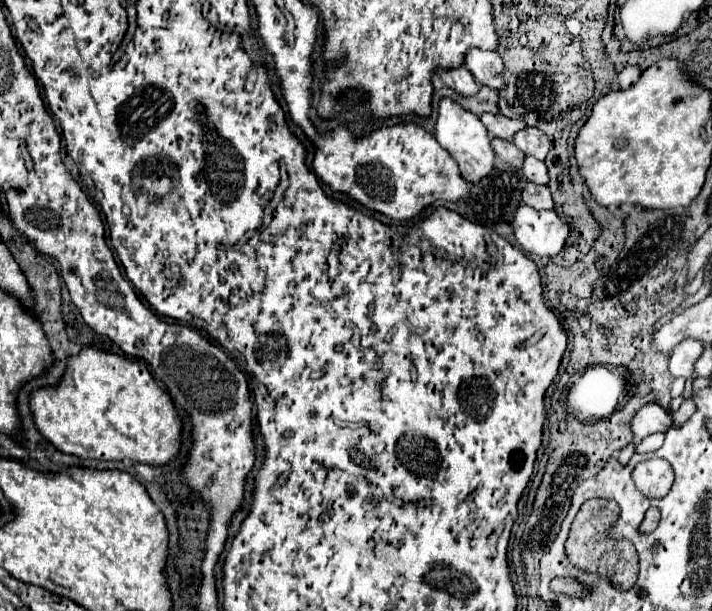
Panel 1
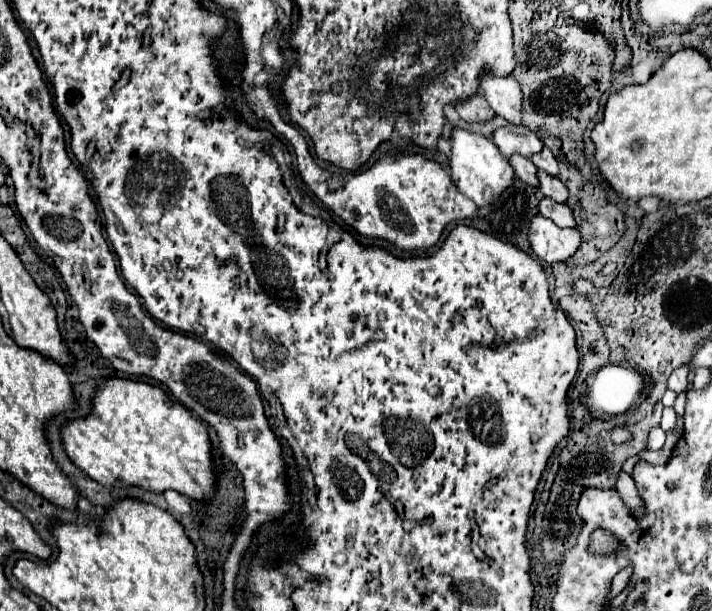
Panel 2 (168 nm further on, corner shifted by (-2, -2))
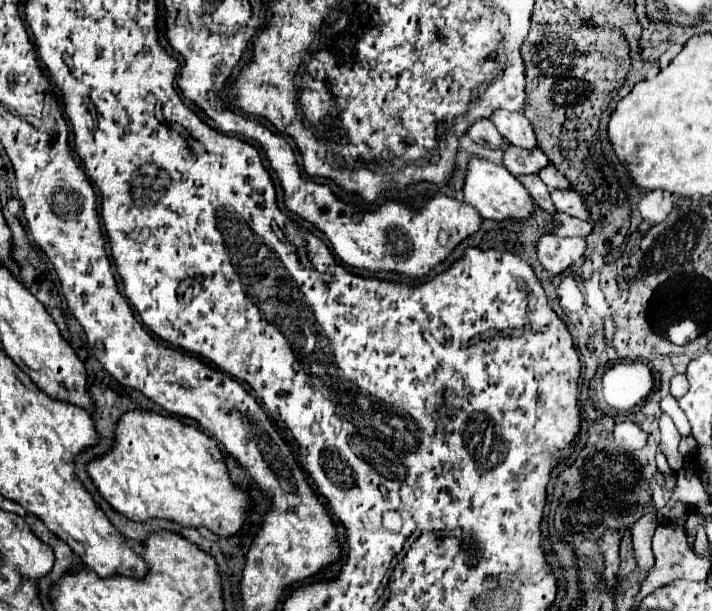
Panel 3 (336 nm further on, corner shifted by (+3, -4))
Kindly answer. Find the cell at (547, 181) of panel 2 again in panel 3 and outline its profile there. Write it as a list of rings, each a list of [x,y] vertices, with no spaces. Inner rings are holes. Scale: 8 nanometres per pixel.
[[[554,189],[550,193],[550,197],[554,201],[556,211],[562,211],[562,213],[568,213],[568,215],[574,215],[574,217],[590,221],[588,211],[586,211],[580,195],[574,189]]]

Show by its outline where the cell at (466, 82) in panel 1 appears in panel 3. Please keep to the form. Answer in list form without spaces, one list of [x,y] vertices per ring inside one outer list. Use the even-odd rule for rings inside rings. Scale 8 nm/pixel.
[[[486,117],[478,119],[474,125],[470,125],[468,129],[468,135],[472,141],[480,143],[480,145],[486,145],[486,147],[502,147],[504,145],[504,139],[502,135],[498,133],[498,129],[494,127],[494,123]]]

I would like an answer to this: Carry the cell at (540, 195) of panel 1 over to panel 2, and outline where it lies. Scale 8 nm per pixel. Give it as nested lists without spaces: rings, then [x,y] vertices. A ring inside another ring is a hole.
[[[543,199],[539,203],[539,213],[547,219],[551,219],[555,225],[559,227],[577,227],[575,223],[575,217],[573,217],[573,211],[569,205],[561,205],[561,203],[555,203],[551,199]]]

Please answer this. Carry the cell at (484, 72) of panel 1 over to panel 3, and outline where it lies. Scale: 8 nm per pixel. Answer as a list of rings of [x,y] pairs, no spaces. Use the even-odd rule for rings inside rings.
[[[496,109],[492,113],[492,121],[494,121],[496,129],[500,131],[500,135],[508,143],[522,147],[522,149],[536,147],[536,137],[534,137],[532,125],[522,111],[510,113],[510,111],[504,111],[504,109]]]

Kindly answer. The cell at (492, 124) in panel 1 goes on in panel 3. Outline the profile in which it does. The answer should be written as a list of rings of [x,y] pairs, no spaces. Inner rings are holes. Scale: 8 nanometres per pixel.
[[[508,145],[504,149],[504,167],[512,173],[512,175],[530,175],[530,173],[538,173],[538,169],[546,167],[548,157],[542,153],[540,147],[534,149],[520,149],[514,145]]]

